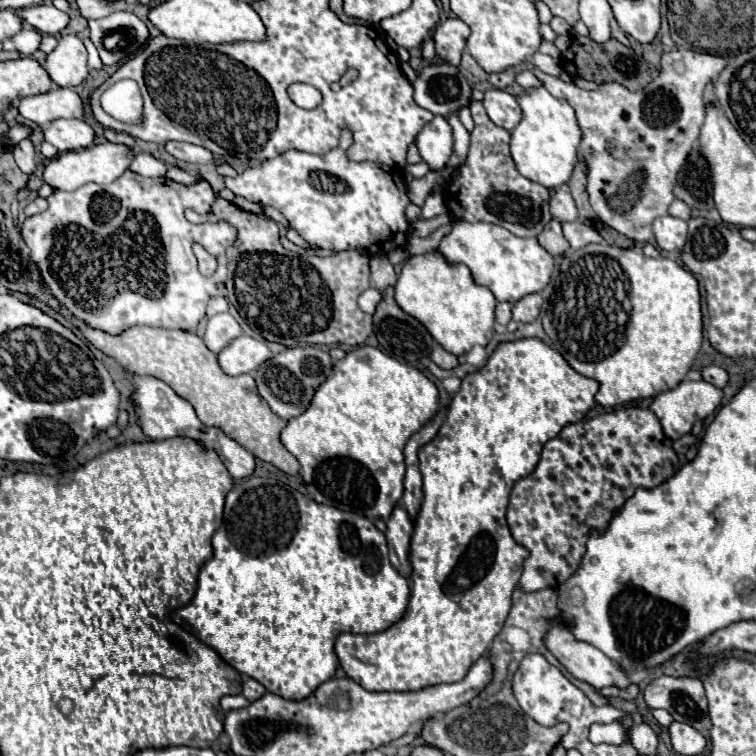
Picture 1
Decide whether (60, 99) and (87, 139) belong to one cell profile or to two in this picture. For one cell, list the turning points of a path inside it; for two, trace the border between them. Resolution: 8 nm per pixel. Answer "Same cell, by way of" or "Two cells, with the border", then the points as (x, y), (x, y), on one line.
Two cells, with the border (43, 129), (46, 128), (54, 119), (64, 118), (85, 120)

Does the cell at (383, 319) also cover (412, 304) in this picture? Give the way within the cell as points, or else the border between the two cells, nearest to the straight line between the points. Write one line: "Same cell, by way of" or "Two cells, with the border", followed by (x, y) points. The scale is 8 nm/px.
Two cells, with the border (393, 286), (396, 303), (408, 315), (412, 315), (414, 319), (420, 321), (430, 332), (436, 343)

